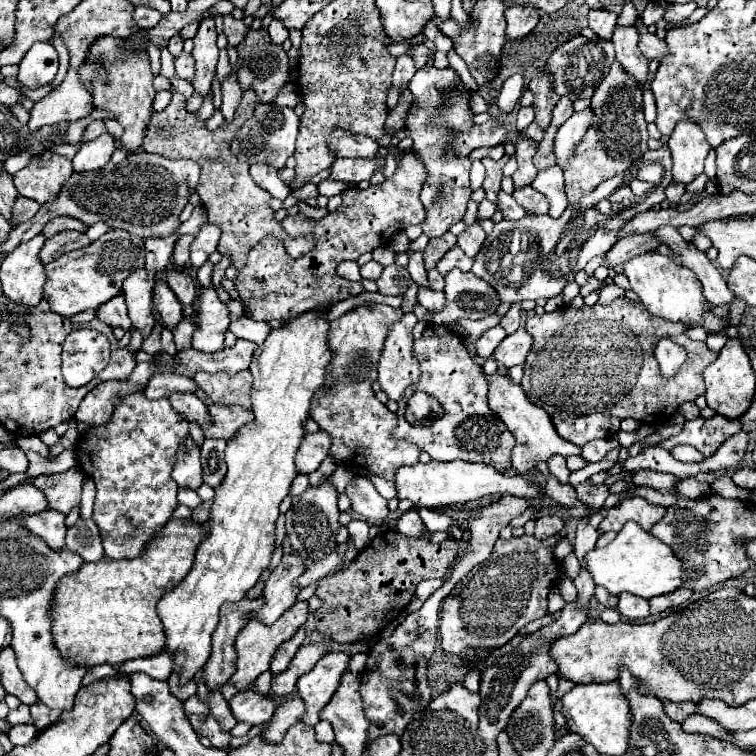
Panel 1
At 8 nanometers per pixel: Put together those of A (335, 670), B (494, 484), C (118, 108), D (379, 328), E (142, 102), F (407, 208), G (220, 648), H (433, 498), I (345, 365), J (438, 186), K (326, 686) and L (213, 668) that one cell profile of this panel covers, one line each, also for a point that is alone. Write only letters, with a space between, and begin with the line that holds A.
A K
B H
C E
D I
F
G L
J

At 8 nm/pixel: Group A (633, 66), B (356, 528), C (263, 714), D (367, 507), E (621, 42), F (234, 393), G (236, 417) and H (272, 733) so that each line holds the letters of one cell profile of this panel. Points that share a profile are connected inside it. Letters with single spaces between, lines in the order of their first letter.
A E
B
C
D
F
G
H

